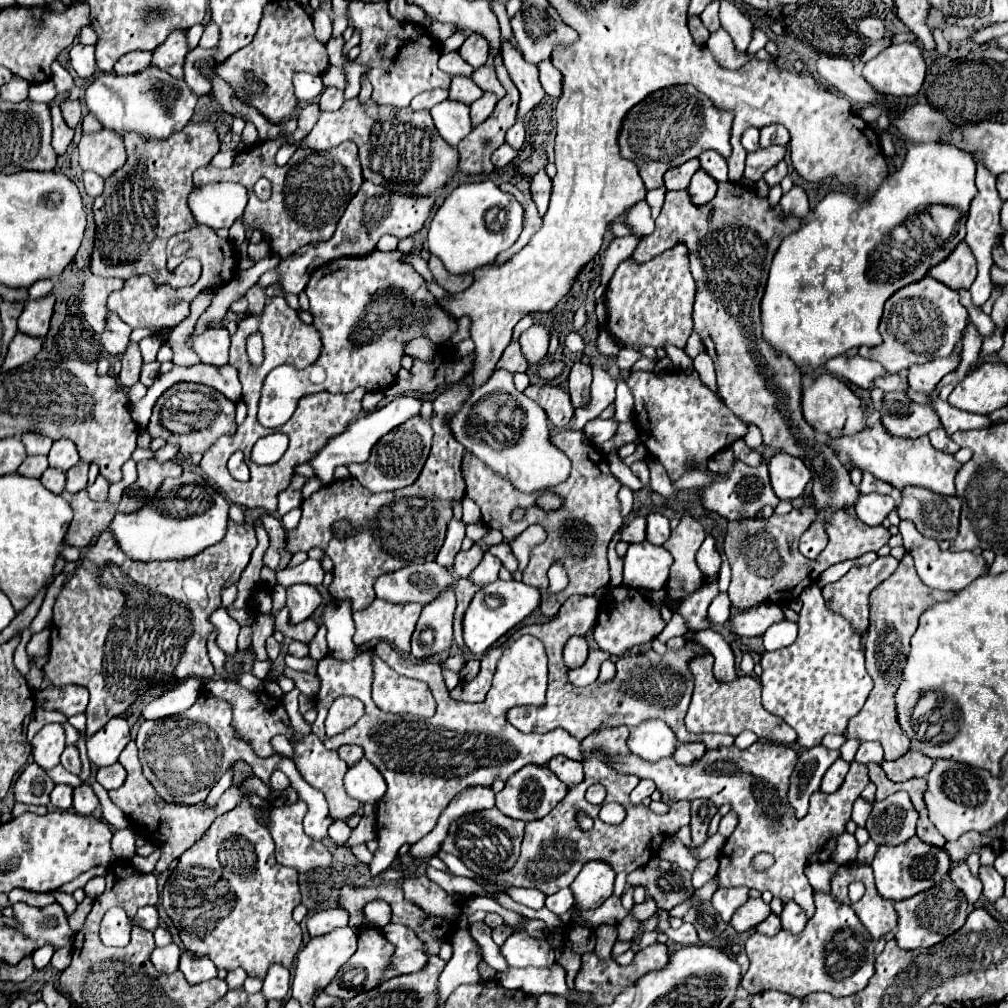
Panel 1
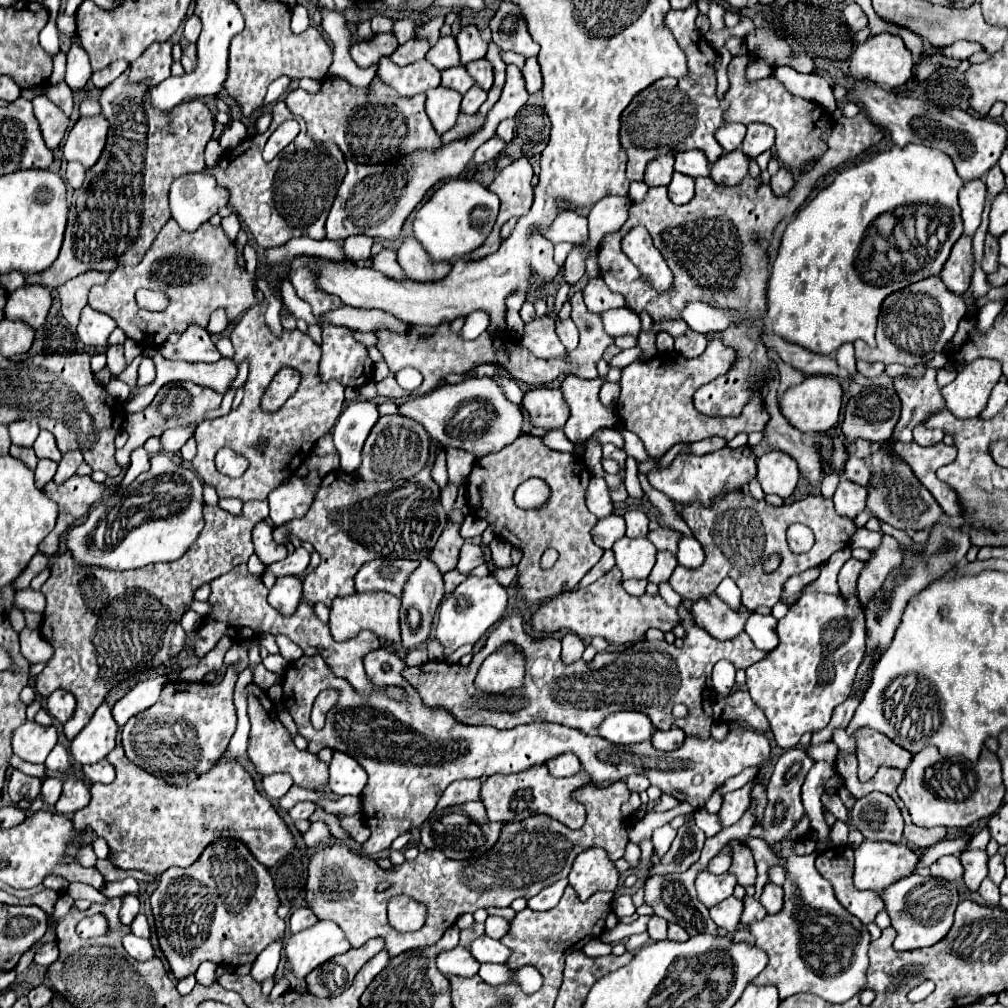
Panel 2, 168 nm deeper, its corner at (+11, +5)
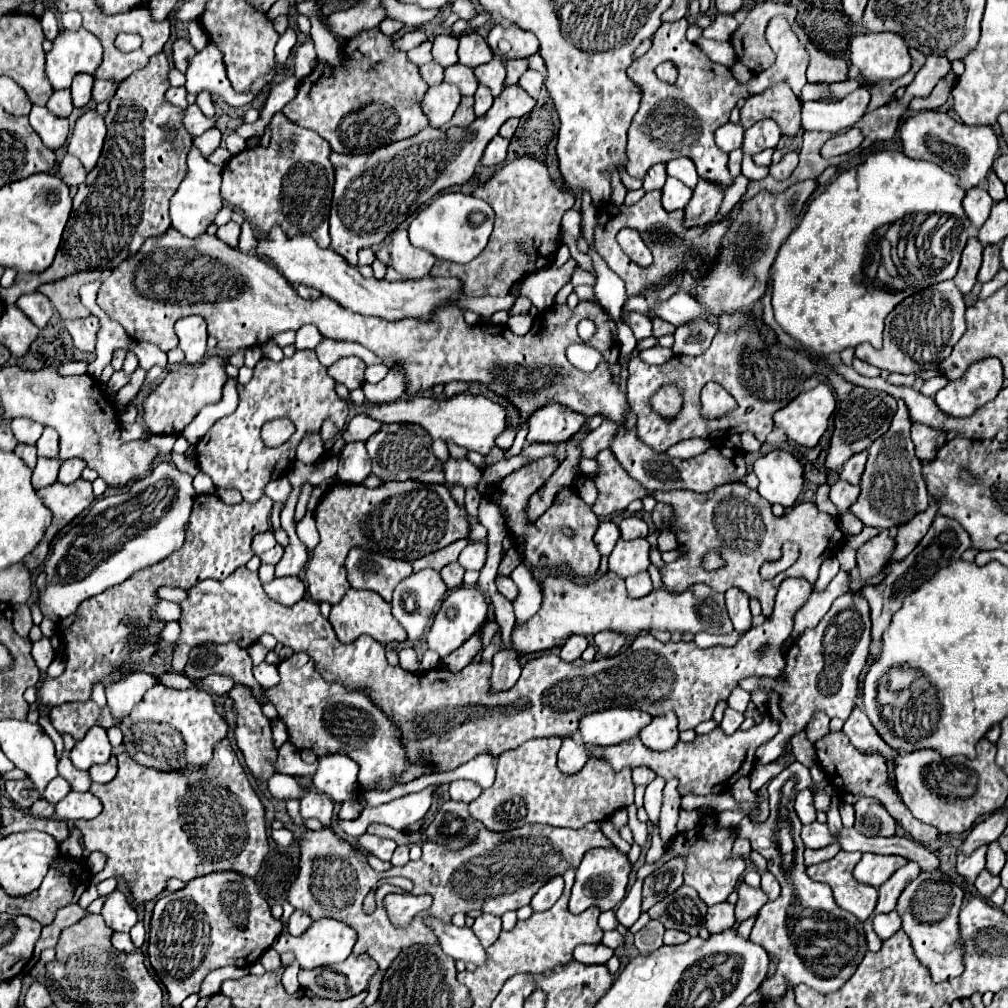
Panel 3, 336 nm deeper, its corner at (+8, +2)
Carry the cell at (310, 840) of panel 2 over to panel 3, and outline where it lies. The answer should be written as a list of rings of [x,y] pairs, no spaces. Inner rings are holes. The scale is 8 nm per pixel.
[[[288,828],[272,830],[271,837],[278,845],[287,846],[296,840],[296,838],[294,838],[294,832],[292,832],[292,834],[290,834],[290,832],[292,832],[292,830],[288,830]]]

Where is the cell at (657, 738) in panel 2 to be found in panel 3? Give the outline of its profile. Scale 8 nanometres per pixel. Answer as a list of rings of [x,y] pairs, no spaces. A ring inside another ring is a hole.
[[[674,714],[652,718],[652,722],[640,732],[640,740],[652,750],[672,750],[678,742],[678,718]]]

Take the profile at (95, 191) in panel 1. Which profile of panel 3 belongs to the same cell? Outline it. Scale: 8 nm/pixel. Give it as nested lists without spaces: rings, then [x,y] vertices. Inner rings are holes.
[[[66,154],[60,162],[60,178],[68,184],[68,186],[74,186],[78,188],[84,180],[86,180],[86,170],[84,166],[78,162],[76,156],[70,156]]]

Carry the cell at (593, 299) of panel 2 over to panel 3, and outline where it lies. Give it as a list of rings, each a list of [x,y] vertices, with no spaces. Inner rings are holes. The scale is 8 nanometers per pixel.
[[[624,312],[622,320],[632,328],[636,340],[652,336],[652,322],[650,322],[650,318],[646,318],[646,316],[638,314],[638,312]]]

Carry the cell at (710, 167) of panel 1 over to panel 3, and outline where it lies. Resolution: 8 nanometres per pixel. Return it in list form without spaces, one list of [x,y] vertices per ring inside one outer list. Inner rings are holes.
[[[676,158],[676,160],[668,162],[668,176],[678,178],[680,182],[684,182],[690,188],[694,188],[700,180],[700,176],[696,172],[696,166],[690,158]]]

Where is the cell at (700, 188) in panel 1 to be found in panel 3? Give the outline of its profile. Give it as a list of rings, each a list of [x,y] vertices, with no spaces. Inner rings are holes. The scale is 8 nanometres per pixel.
[[[668,178],[666,180],[666,186],[662,188],[662,204],[664,204],[664,210],[672,212],[672,210],[678,210],[678,208],[684,208],[688,204],[688,200],[692,198],[692,188],[684,186],[680,180],[676,178]]]

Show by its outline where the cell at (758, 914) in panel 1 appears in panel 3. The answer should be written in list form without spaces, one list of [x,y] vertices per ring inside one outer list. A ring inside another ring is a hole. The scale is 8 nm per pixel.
[[[722,902],[722,904],[716,904],[712,908],[708,908],[708,914],[706,914],[706,928],[714,934],[714,932],[724,932],[724,930],[730,930],[734,928],[736,924],[736,918],[734,918],[734,904],[730,902]]]

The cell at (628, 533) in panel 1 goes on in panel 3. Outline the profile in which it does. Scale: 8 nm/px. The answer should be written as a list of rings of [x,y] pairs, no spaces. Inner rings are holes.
[[[610,520],[600,522],[598,532],[594,534],[594,542],[596,542],[600,554],[602,554],[602,556],[610,556],[610,550],[616,546],[618,540],[620,540],[620,530],[618,530],[618,526],[616,526],[614,522],[610,522]]]

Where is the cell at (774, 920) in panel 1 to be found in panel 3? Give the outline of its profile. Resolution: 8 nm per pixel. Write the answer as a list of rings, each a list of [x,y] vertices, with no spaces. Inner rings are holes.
[[[746,882],[738,884],[738,902],[736,902],[736,920],[744,922],[760,912],[760,908],[768,902],[768,896],[758,888],[750,888]]]

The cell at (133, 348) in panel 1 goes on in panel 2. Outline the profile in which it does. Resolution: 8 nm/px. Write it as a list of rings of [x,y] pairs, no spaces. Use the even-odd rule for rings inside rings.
[[[113,345],[107,349],[107,367],[113,377],[117,377],[127,367],[123,357],[123,345]]]

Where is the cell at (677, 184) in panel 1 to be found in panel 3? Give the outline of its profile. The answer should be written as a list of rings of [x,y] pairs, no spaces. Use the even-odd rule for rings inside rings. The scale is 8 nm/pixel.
[[[656,164],[652,166],[646,176],[644,176],[644,190],[662,190],[666,182],[666,164]]]

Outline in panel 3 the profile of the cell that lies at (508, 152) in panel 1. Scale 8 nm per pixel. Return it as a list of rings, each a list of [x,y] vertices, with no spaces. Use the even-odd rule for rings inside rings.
[[[494,136],[492,142],[484,150],[482,164],[484,166],[496,166],[506,158],[506,152],[508,152],[508,140],[502,136]]]

